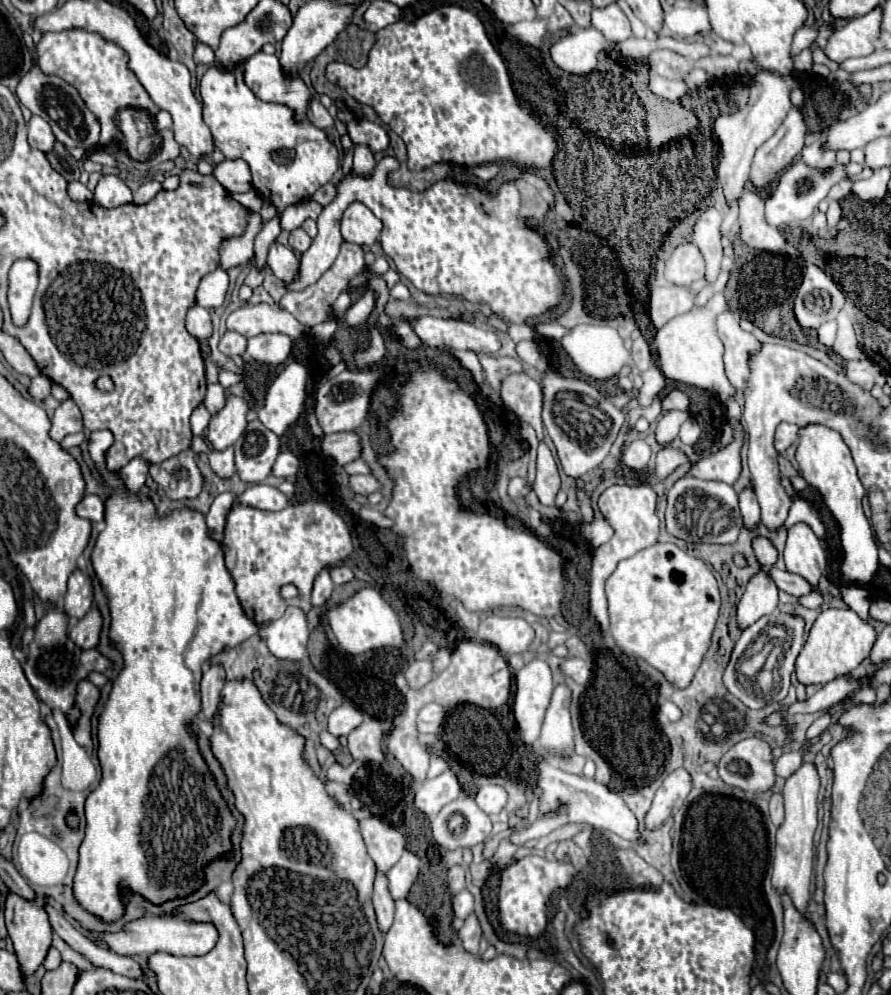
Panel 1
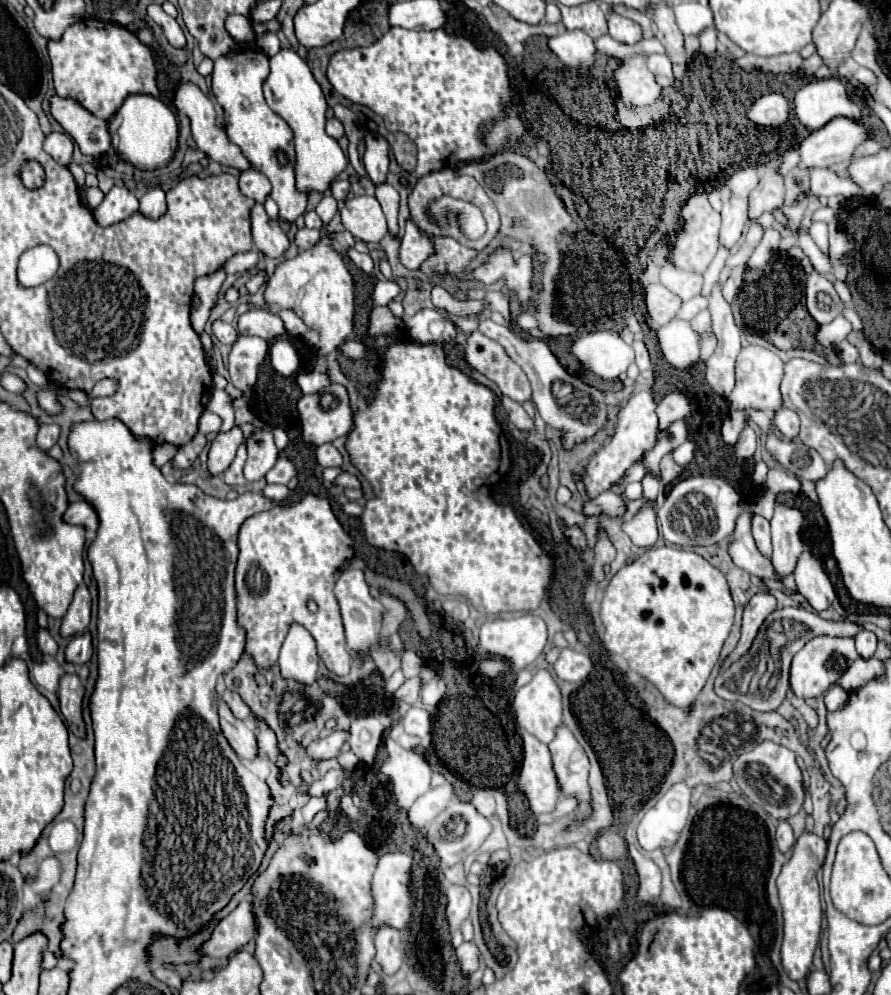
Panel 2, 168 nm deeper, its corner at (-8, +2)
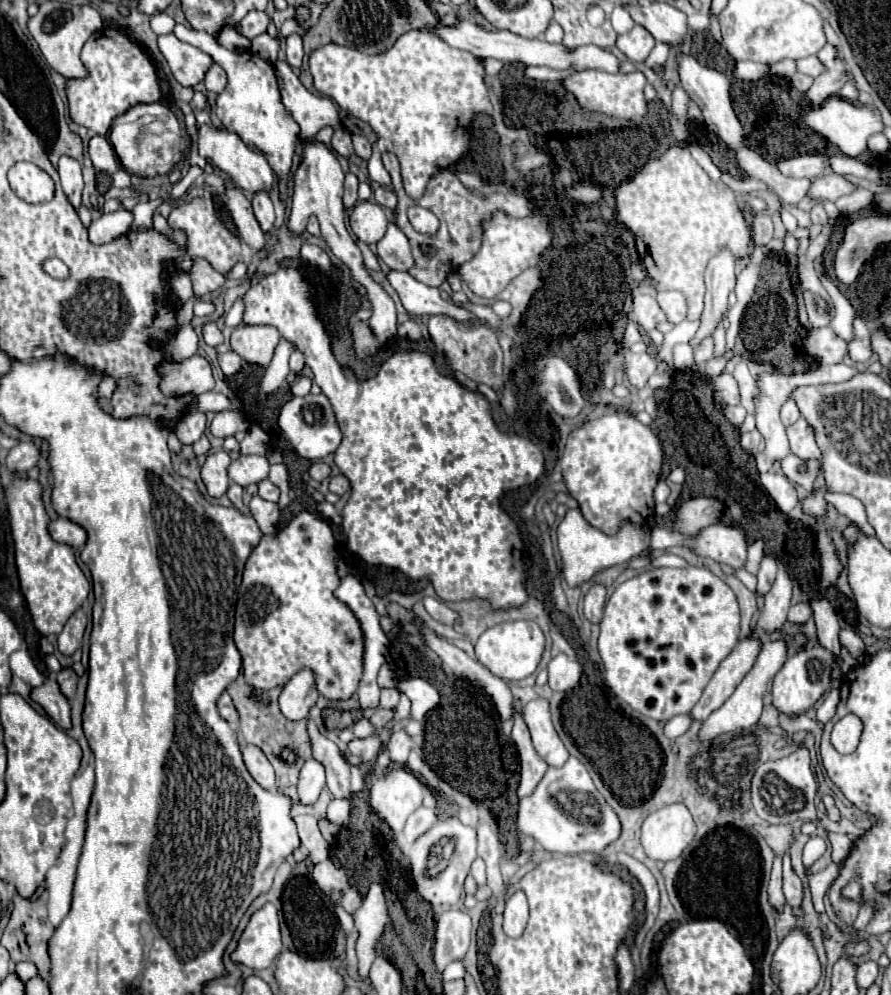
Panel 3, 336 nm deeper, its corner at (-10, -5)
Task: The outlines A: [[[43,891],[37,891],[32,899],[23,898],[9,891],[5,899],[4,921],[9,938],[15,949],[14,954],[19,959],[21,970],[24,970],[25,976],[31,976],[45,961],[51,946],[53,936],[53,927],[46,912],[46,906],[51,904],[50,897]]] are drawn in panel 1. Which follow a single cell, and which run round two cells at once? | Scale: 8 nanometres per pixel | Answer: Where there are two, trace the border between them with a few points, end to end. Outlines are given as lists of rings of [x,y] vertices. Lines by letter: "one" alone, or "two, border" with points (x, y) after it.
A: one

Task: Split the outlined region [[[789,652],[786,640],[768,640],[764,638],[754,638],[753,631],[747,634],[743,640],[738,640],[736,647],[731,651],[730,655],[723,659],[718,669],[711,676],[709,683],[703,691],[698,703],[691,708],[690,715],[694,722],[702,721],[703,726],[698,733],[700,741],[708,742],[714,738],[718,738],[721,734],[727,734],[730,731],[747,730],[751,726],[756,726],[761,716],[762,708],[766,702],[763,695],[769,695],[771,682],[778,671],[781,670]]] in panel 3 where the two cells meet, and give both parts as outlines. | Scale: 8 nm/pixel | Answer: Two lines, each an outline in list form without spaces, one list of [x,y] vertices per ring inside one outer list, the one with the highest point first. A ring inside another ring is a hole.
[[[753,631],[743,640],[738,640],[736,647],[711,676],[698,703],[691,708],[690,715],[694,722],[706,720],[712,711],[717,711],[731,697],[744,675],[755,665],[756,656],[759,655],[764,640],[754,638]]]
[[[765,639],[751,671],[747,672],[747,675],[744,675],[744,679],[737,685],[731,697],[723,703],[722,707],[717,709],[717,711],[712,711],[711,715],[708,715],[707,719],[702,721],[703,726],[698,733],[698,739],[708,742],[714,738],[718,738],[721,734],[727,734],[730,731],[736,730],[747,730],[751,726],[756,726],[766,702],[766,699],[763,699],[763,695],[766,695],[766,697],[769,695],[771,682],[775,678],[775,675],[778,674],[778,671],[781,670],[781,667],[783,667],[788,656],[789,652],[786,640]]]

